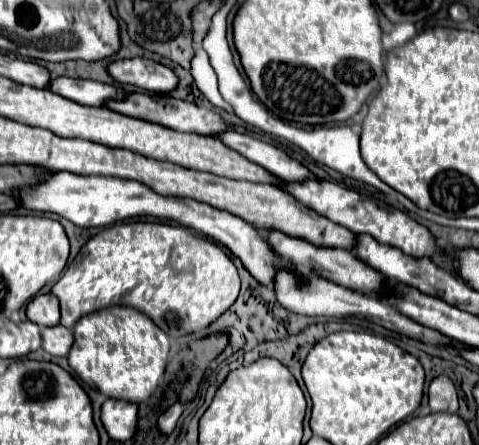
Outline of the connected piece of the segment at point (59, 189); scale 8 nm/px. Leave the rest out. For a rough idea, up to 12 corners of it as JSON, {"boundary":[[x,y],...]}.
{"boundary":[[54,174],[22,208],[80,228],[174,220],[270,286],[280,262],[242,218],[140,182]]}

